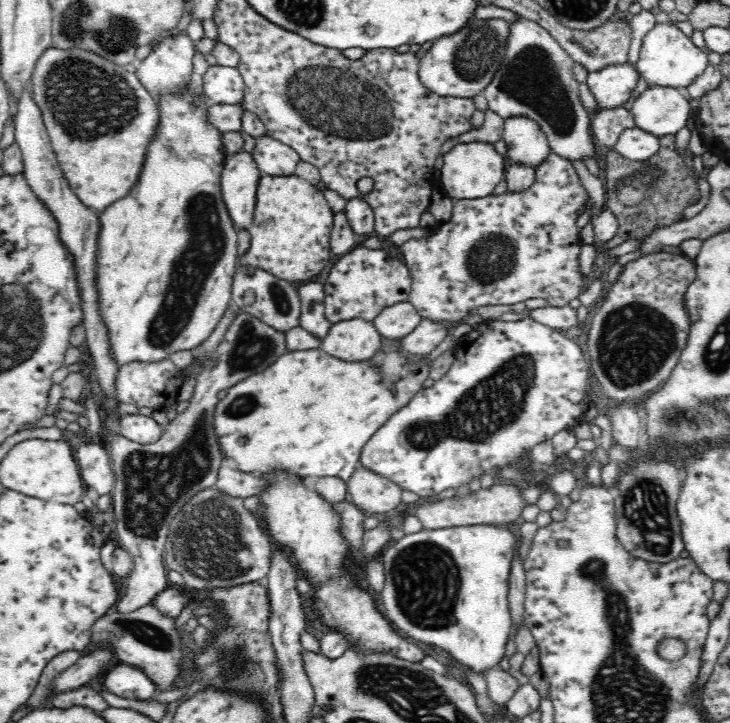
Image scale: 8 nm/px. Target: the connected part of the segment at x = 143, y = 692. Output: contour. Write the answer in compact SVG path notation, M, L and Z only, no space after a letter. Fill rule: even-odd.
M124 664L104 673L101 685L104 692L110 692L120 698L144 700L157 694L155 686L142 671Z

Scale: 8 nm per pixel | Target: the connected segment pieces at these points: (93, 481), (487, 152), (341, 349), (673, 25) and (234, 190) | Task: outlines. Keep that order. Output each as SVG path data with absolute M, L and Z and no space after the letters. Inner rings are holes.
M96 439L74 452L80 476L86 486L93 486L100 495L112 492L115 484L109 453Z
M474 141L456 143L444 157L444 165L437 173L440 189L452 199L477 199L494 192L497 184L504 178L508 165L507 158L503 157L492 143Z
M354 317L333 324L320 348L342 360L366 360L375 358L380 351L380 335L374 322Z
M675 14L672 21L656 23L644 36L636 69L649 86L669 86L684 90L700 76L708 66L708 57L702 48L698 48L690 36L678 27L676 21L682 17Z
M251 152L228 154L222 170L222 196L234 226L249 228L256 210L262 172Z

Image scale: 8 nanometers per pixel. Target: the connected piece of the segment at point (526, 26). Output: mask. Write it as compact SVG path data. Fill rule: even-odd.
M524 18L512 22L511 38L500 70L483 94L489 108L503 119L526 115L542 127L552 153L572 162L596 158L596 141L590 125L590 112L579 95L579 83L574 77L575 63L560 44L539 24Z

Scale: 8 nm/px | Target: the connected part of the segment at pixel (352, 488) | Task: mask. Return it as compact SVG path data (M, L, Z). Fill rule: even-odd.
M358 466L347 480L347 485L353 504L367 515L383 517L386 512L394 510L398 504L402 504L403 490L394 481L366 467Z

